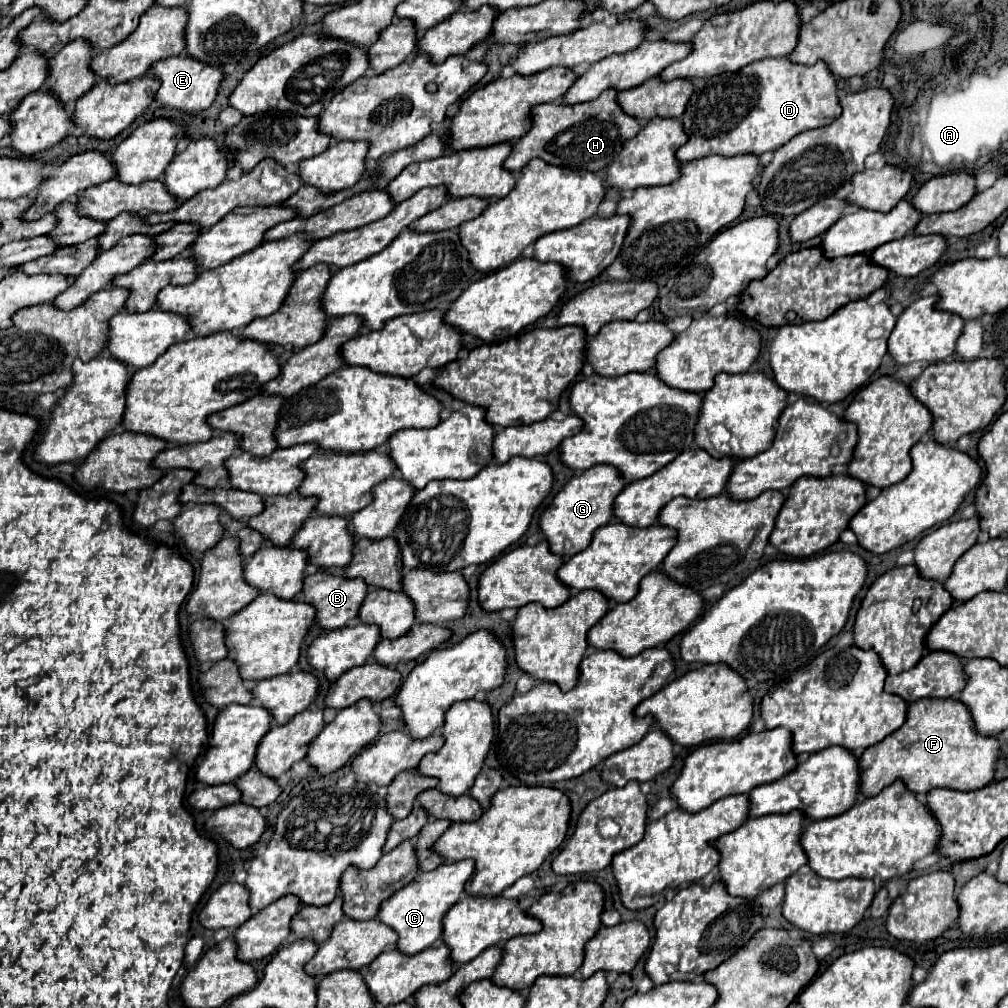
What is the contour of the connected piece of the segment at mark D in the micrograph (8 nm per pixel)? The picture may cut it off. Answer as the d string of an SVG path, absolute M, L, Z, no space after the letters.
M763 58L739 72L695 78L693 84L697 88L695 96L691 96L681 118L689 134L689 142L677 152L681 162L709 154L759 156L767 150L777 150L805 130L827 126L841 116L837 80L821 60L815 66L803 66L793 64L789 58Z

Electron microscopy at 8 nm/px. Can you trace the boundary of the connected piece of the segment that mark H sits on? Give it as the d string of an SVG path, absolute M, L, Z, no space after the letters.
M617 90L603 92L597 100L565 104L565 102L549 102L533 108L533 128L521 140L513 144L511 156L505 160L505 168L509 172L519 172L533 158L543 158L555 166L571 168L571 170L593 170L599 172L607 168L623 150L623 142L637 136L641 130L641 122L635 116L623 112L617 102Z

